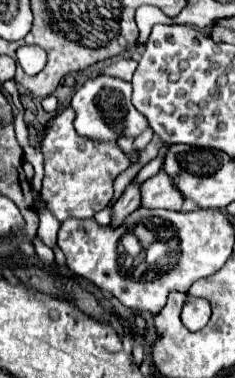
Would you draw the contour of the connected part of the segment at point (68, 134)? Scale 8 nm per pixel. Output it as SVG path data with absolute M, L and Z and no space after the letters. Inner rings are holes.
M70 106L50 120L38 148L44 154L46 170L40 194L60 222L68 218L92 218L104 210L114 198L112 182L130 166L130 156L116 142L90 142L90 138L80 138L74 130L74 110Z

